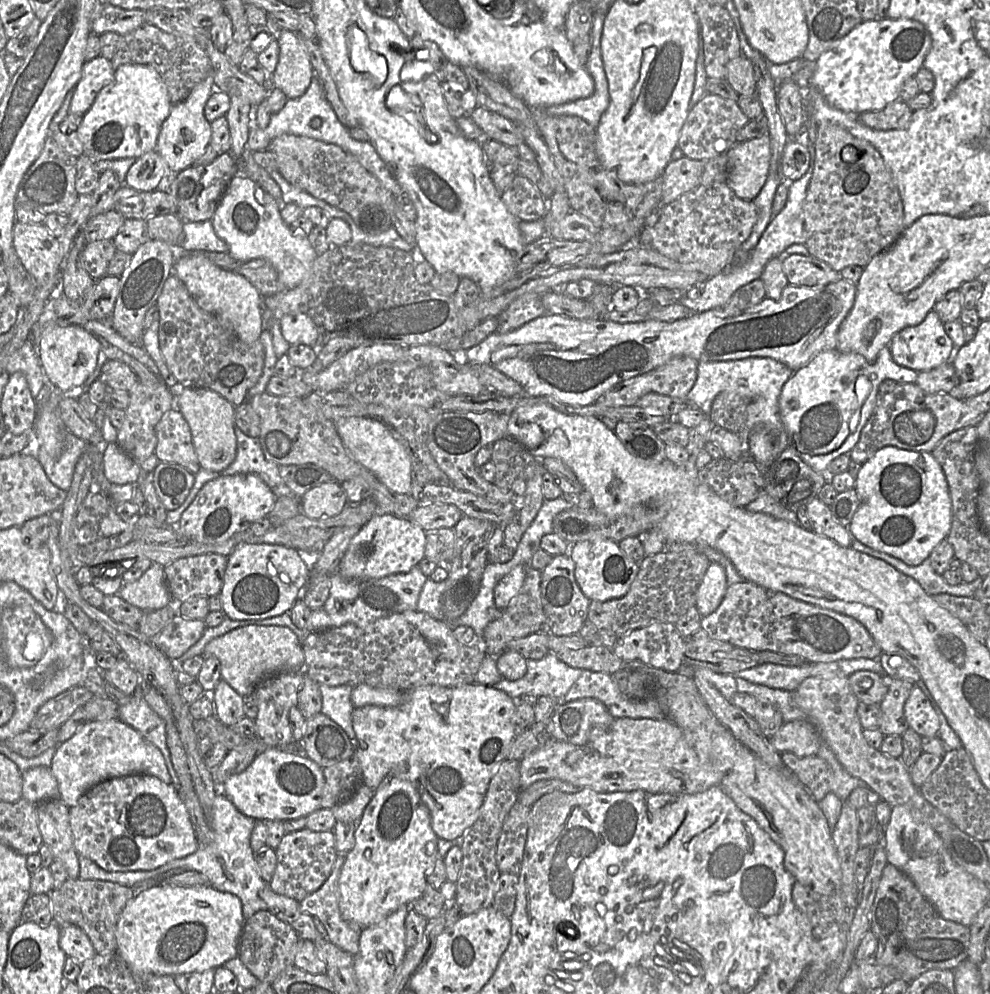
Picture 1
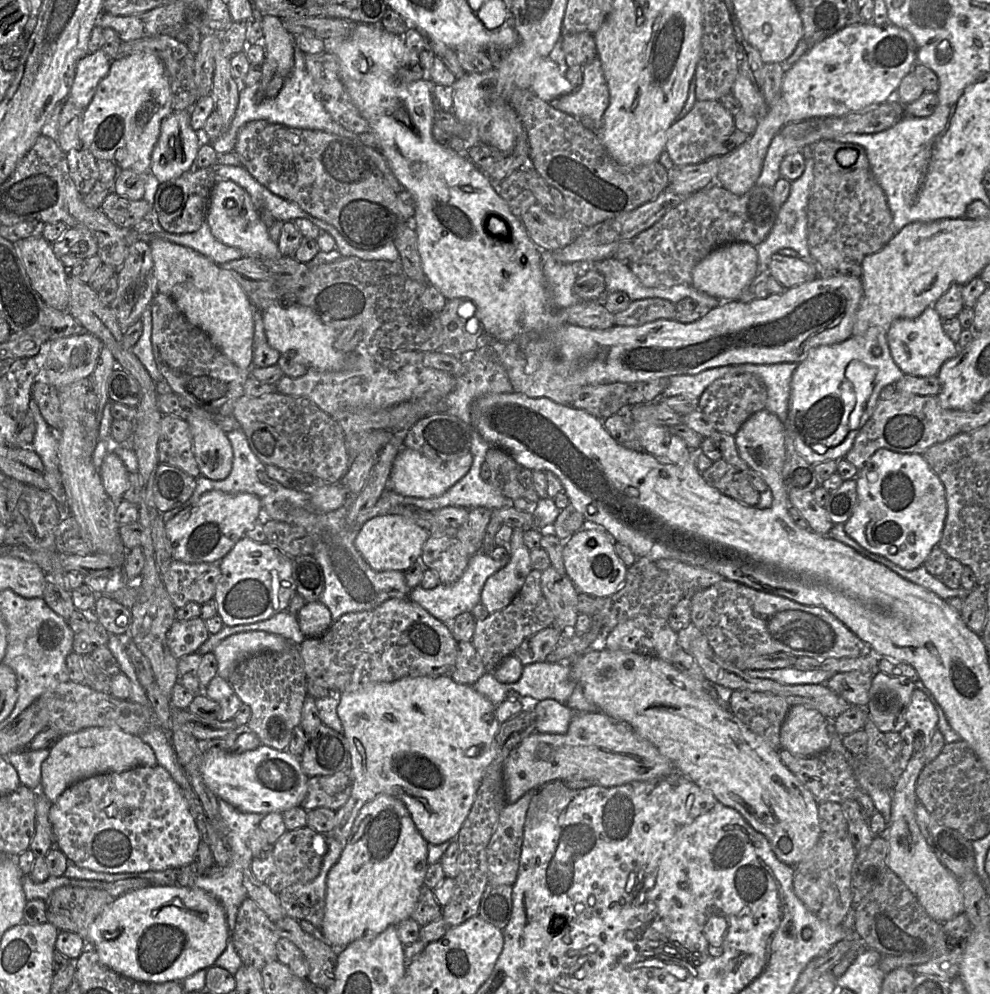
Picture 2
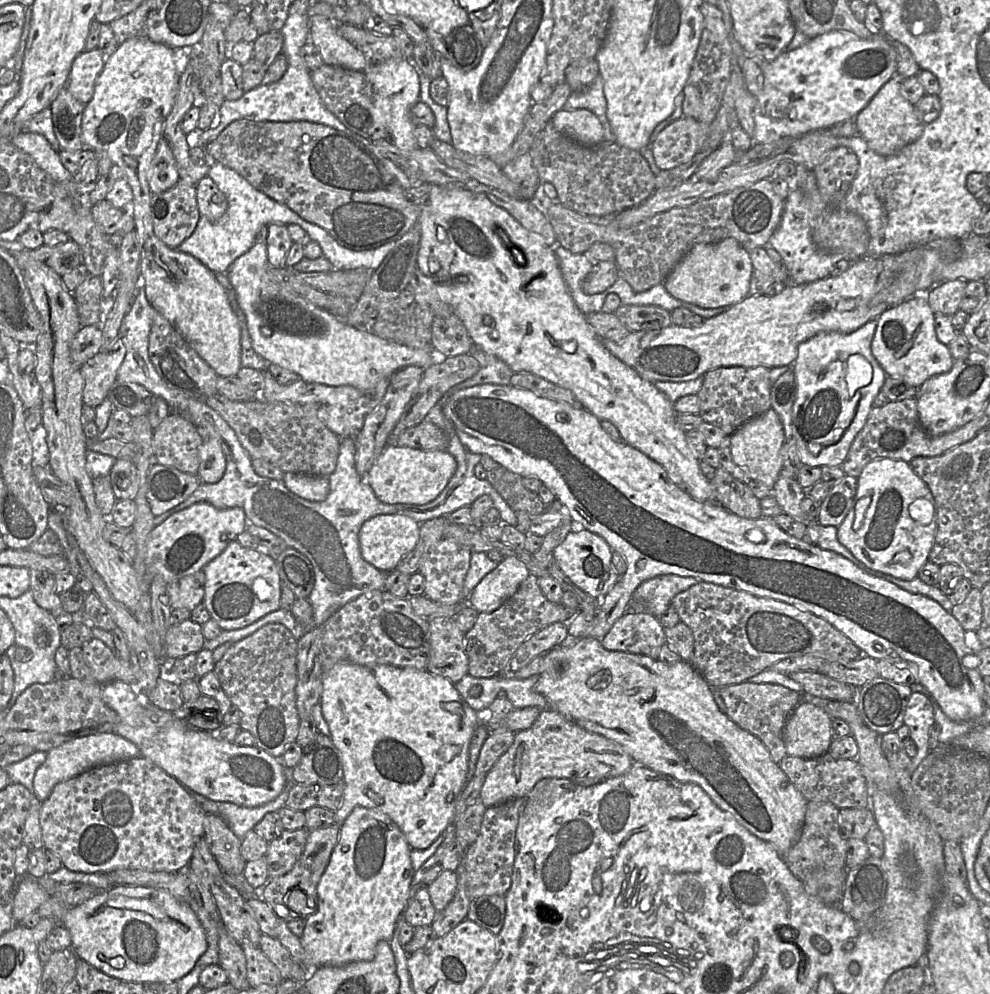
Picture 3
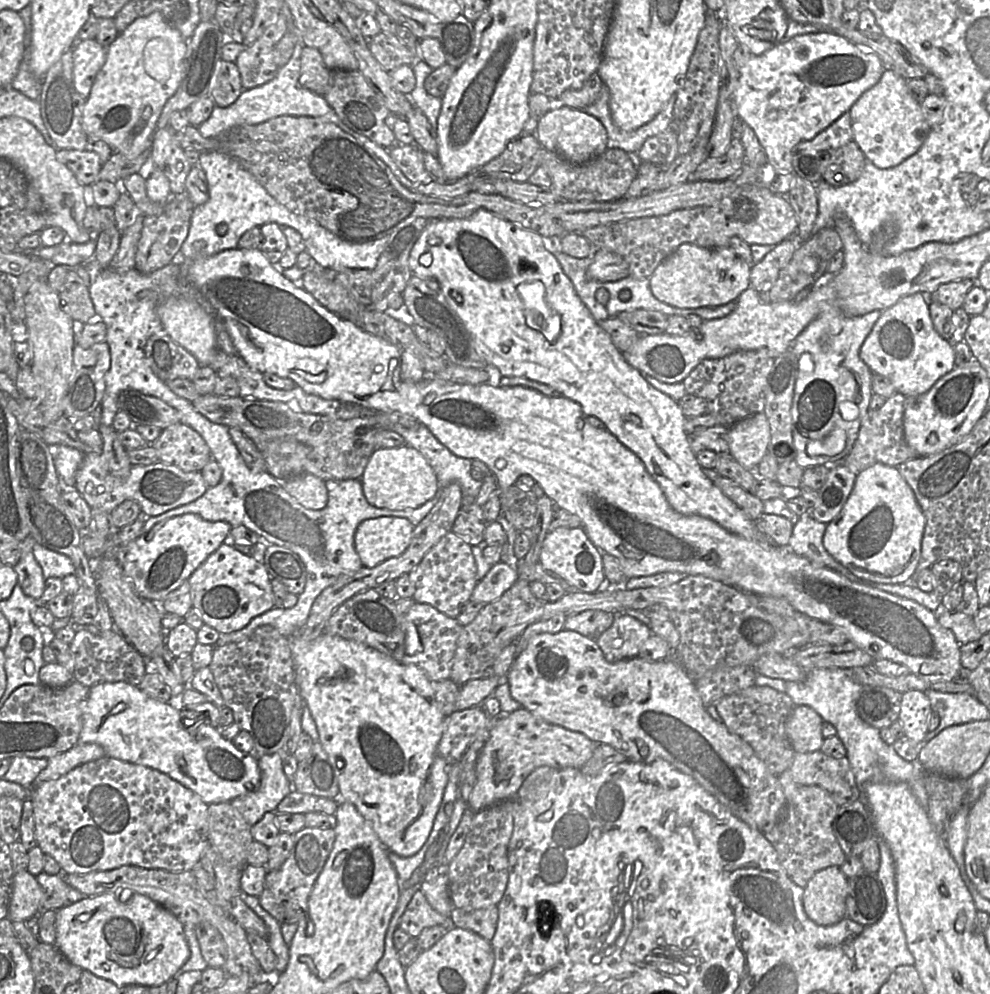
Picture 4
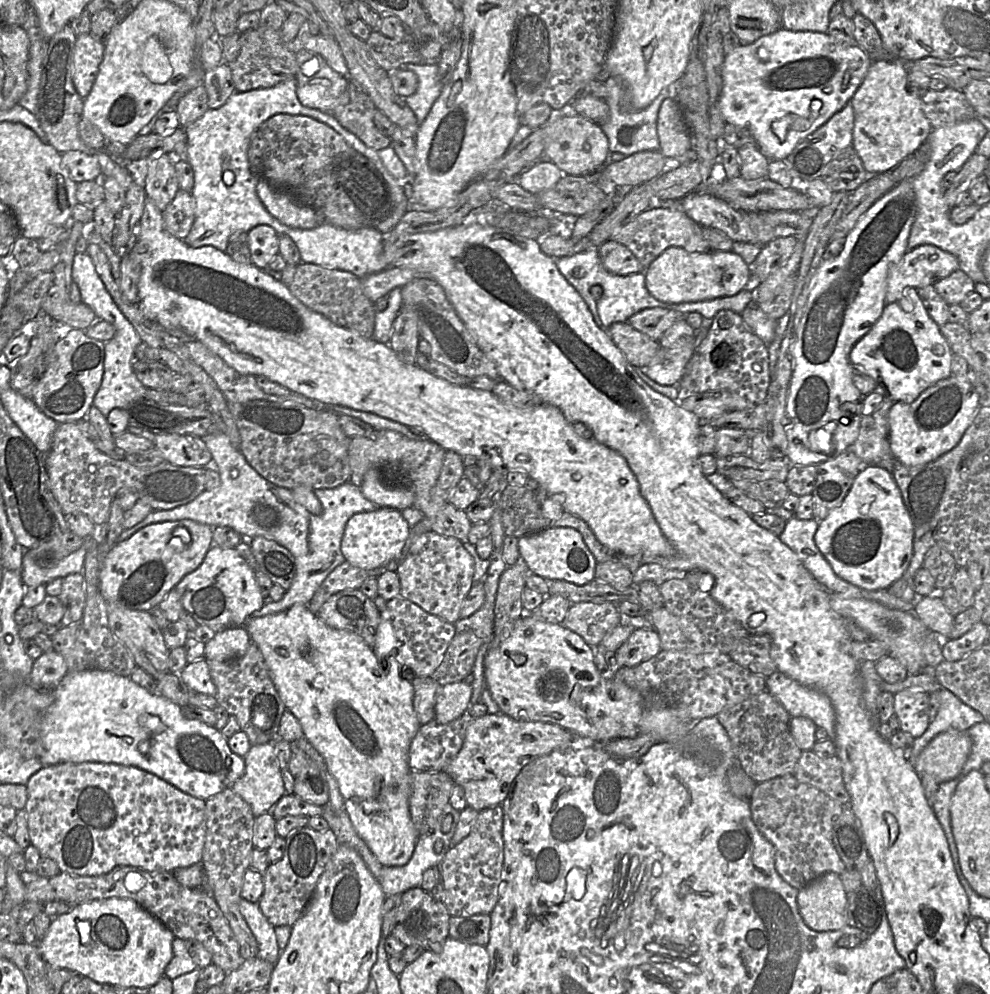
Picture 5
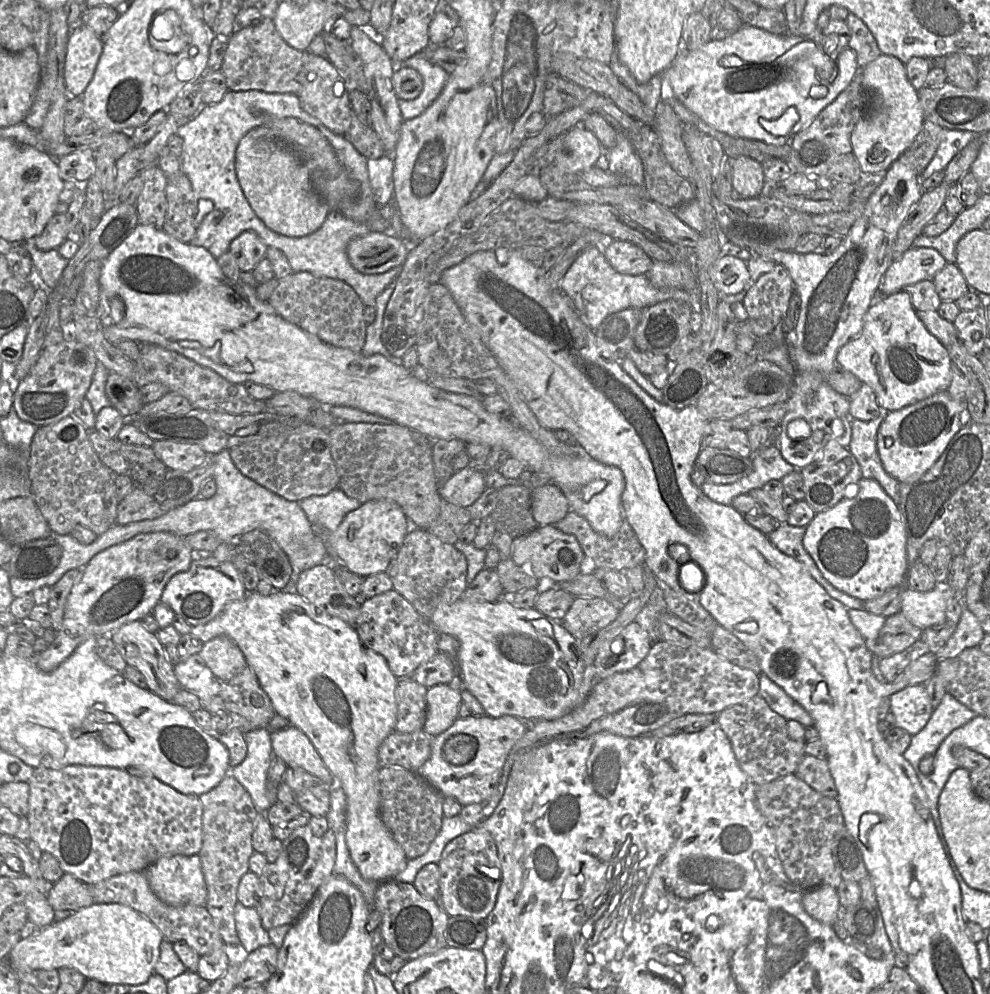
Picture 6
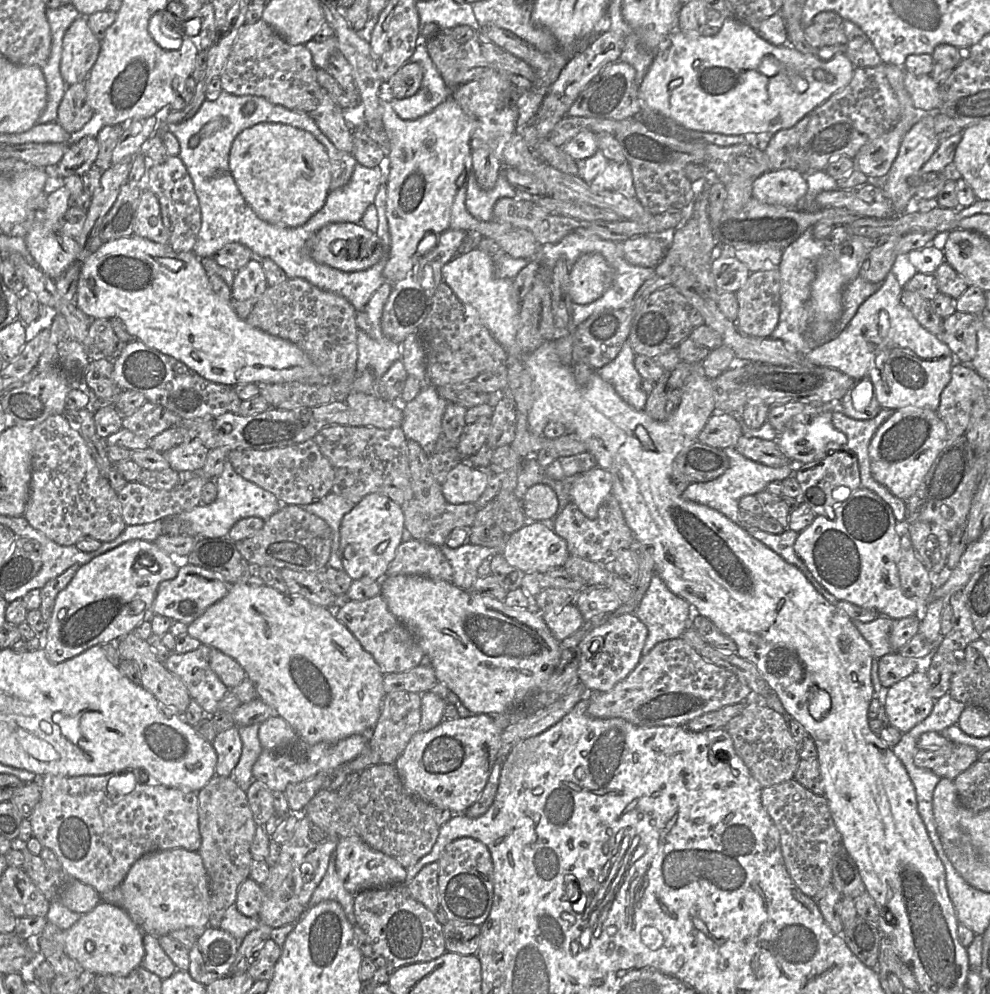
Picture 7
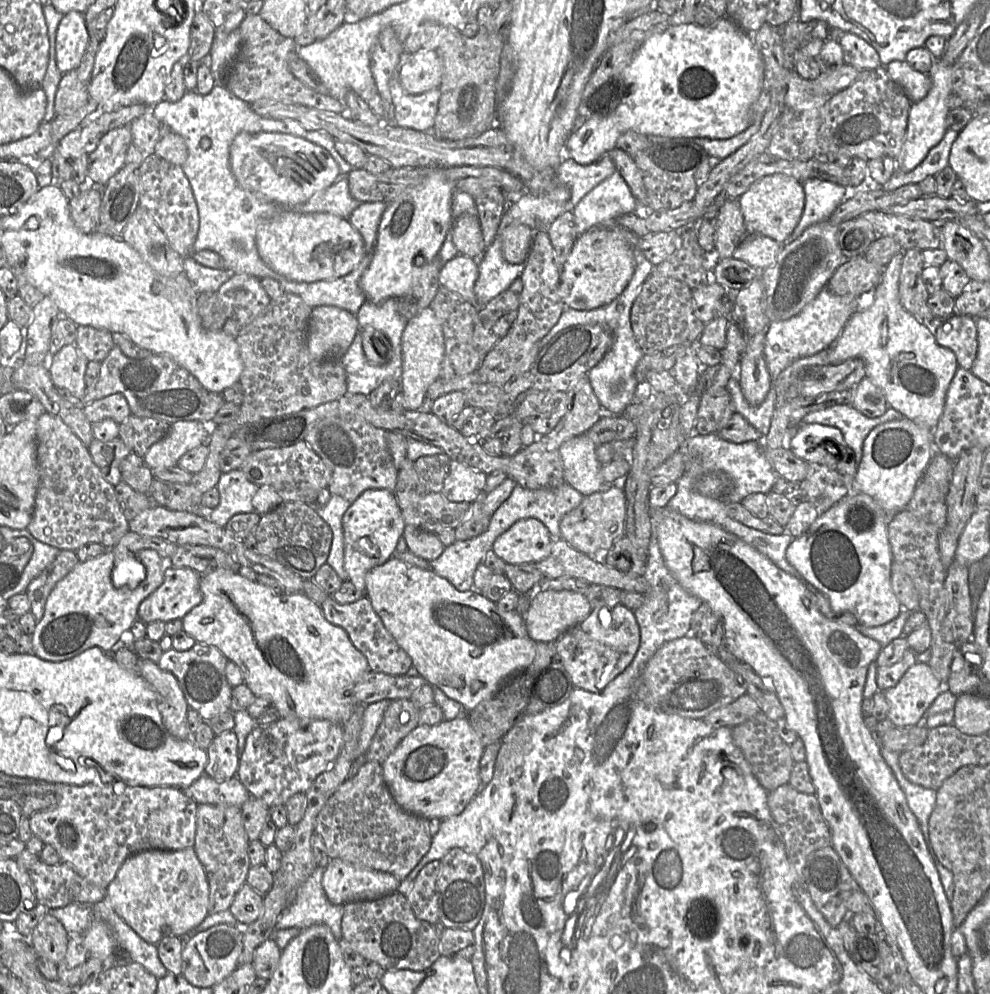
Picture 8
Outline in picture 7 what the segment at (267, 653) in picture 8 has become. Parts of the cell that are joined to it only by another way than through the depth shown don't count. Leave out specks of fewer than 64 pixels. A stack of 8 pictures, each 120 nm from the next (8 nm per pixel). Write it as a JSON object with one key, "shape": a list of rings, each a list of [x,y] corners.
{"shape":[[[235,584],[230,585],[222,599],[188,625],[187,633],[202,644],[235,659],[254,684],[258,698],[269,705],[275,715],[283,718],[306,746],[367,734],[379,719],[386,695],[383,690],[384,674],[373,656],[363,649],[329,608],[265,585]]]}

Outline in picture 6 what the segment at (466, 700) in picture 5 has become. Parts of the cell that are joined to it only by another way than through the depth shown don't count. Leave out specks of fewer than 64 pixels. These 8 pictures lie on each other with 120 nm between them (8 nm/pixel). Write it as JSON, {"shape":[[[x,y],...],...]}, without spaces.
{"shape":[[[448,684],[428,688],[426,701],[427,715],[423,730],[427,734],[435,737],[446,731],[459,718],[459,707],[463,703],[461,694]]]}

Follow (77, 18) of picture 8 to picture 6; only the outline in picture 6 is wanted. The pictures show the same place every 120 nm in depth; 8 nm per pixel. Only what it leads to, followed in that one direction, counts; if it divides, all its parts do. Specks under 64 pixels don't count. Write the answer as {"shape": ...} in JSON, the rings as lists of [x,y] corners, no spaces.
{"shape":[[[84,24],[72,30],[64,65],[64,82],[70,96],[82,97],[91,82],[103,42]]]}

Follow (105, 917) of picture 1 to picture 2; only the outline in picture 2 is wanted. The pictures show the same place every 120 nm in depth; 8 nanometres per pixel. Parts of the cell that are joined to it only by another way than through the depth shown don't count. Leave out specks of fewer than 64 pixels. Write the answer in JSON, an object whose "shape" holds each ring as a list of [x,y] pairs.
{"shape":[[[62,886],[45,900],[47,920],[60,931],[79,934],[88,943],[91,924],[115,898],[101,889]]]}

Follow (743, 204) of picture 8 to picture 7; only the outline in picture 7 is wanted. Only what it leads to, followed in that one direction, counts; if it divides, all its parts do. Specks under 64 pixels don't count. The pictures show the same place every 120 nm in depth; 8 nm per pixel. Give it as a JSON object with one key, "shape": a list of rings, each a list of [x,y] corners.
{"shape":[[[770,170],[754,180],[752,198],[764,203],[796,208],[807,190],[805,176],[797,170]]]}

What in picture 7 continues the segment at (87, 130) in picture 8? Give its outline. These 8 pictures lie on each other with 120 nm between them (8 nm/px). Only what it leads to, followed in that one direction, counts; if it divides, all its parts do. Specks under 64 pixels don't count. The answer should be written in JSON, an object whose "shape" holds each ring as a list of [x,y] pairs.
{"shape":[[[83,137],[70,143],[67,151],[57,164],[57,173],[61,178],[71,175],[82,176],[95,165],[99,146],[95,137]]]}

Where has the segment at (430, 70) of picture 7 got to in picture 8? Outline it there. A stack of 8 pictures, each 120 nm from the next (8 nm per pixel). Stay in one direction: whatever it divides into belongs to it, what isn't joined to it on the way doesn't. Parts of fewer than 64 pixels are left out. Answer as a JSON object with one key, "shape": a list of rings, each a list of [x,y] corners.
{"shape":[[[399,70],[390,81],[390,92],[395,106],[395,124],[405,128],[426,131],[432,128],[438,110],[439,87],[413,95],[402,87]]]}

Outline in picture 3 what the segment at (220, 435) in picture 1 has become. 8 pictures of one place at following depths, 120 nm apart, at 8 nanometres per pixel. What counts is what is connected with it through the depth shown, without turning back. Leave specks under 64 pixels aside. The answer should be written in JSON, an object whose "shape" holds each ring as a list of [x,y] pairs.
{"shape":[[[207,438],[199,451],[198,476],[206,483],[217,483],[226,470],[226,457],[219,442],[214,438]]]}

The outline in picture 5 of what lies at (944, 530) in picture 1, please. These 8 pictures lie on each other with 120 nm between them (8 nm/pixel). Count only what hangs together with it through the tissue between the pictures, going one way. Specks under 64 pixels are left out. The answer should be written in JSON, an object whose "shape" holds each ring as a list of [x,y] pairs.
{"shape":[[[877,465],[863,467],[842,503],[819,521],[814,542],[835,574],[857,587],[876,591],[888,589],[907,570],[913,556],[914,527],[893,474]]]}

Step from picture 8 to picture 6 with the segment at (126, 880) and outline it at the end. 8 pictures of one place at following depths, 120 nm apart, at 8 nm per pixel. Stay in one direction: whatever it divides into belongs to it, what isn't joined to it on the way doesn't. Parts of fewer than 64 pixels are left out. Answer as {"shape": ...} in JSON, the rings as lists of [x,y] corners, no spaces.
{"shape":[[[199,854],[197,855],[191,855],[191,856],[186,856],[186,855],[172,855],[172,856],[163,856],[156,860],[154,863],[149,865],[144,871],[136,871],[136,872],[144,872],[147,880],[149,882],[150,888],[152,891],[165,903],[174,905],[174,906],[184,906],[184,905],[195,905],[195,906],[206,906],[207,902],[207,886],[202,870],[202,864],[201,864],[201,859]]]}

